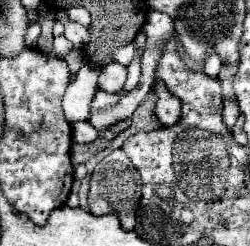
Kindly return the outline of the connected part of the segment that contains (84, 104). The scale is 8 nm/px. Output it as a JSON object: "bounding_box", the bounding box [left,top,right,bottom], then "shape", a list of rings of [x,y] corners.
{"bounding_box":[62,64,100,122],"shape":[[[86,64],[68,84],[62,100],[68,122],[90,120],[90,104],[98,92],[98,74],[100,70],[96,66]]]}

